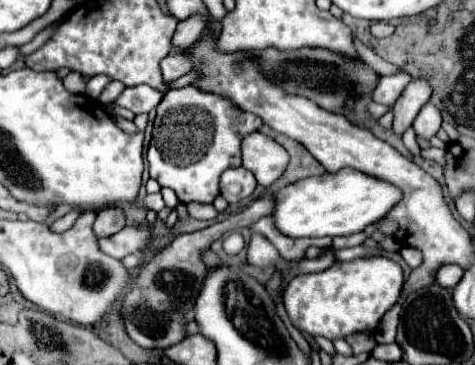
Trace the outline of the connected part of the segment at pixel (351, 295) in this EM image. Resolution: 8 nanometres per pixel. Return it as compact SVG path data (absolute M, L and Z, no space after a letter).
M365 257L339 261L319 273L293 277L285 291L283 303L291 323L305 335L325 339L345 339L353 333L375 331L387 309L399 301L403 287L403 269L387 257Z

